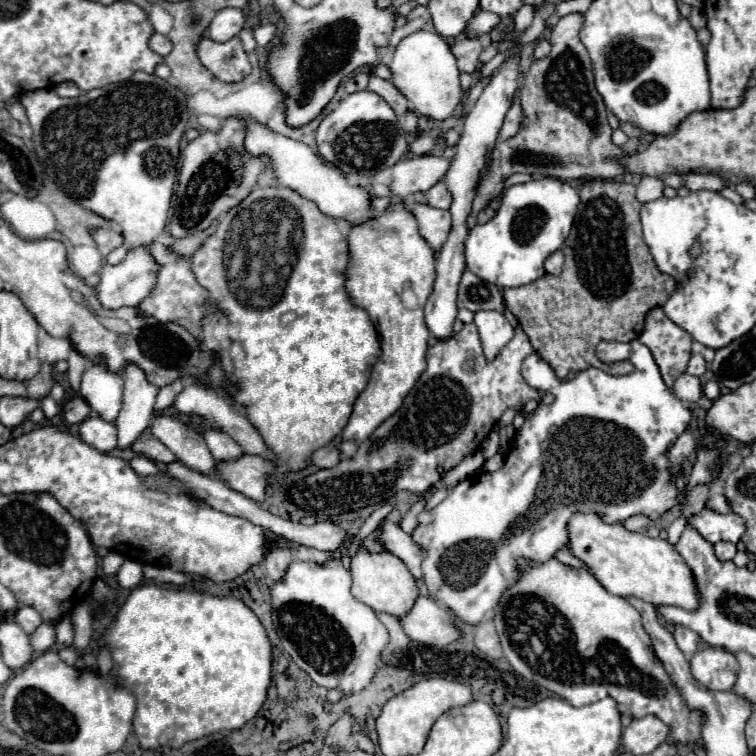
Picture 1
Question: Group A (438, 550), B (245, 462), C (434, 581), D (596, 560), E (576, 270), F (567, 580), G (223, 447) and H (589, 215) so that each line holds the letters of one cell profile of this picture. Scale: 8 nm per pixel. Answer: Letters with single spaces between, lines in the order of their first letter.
A C
B
D
E H
F
G

